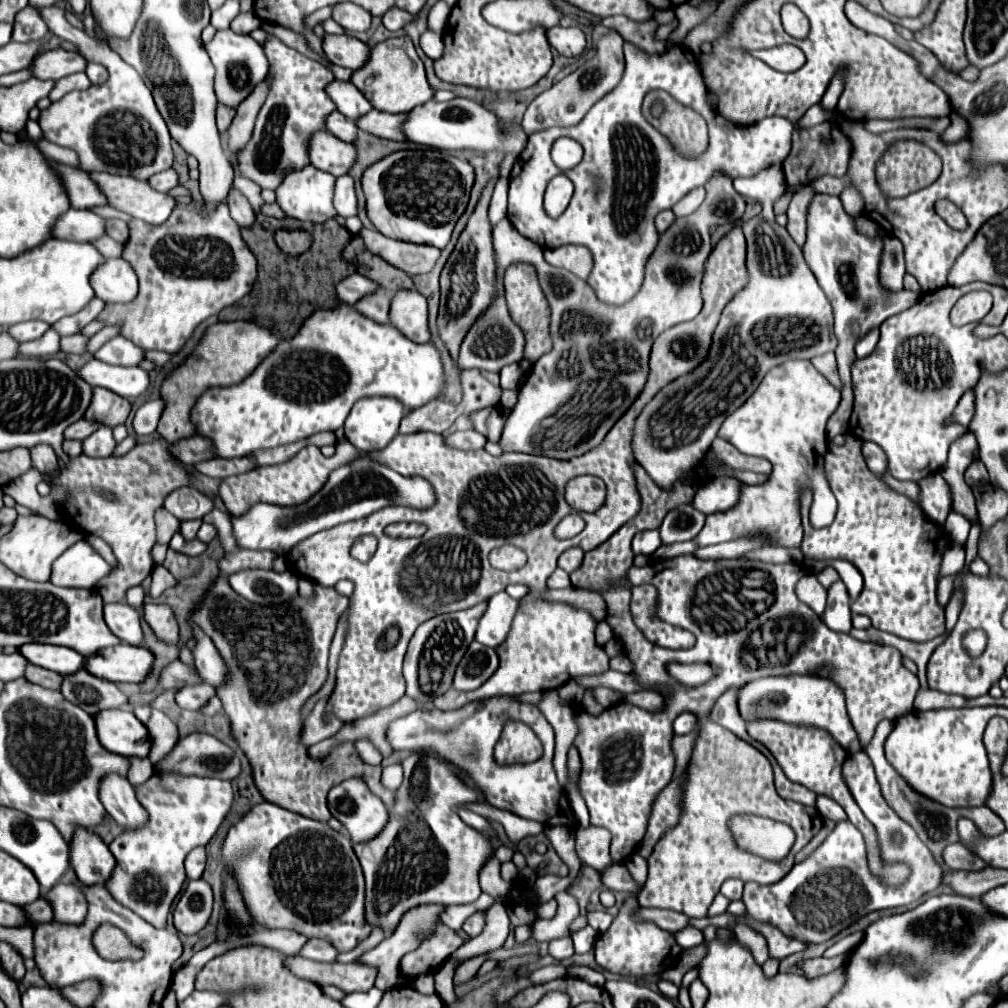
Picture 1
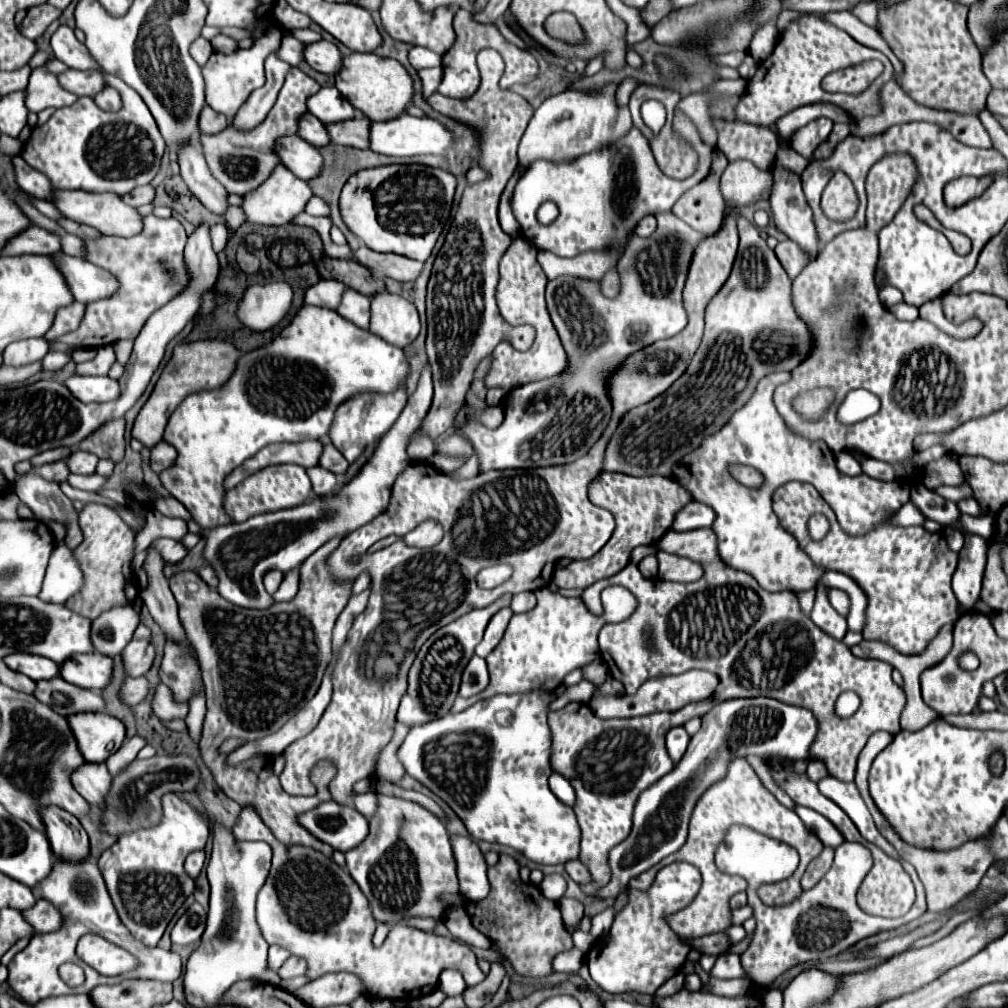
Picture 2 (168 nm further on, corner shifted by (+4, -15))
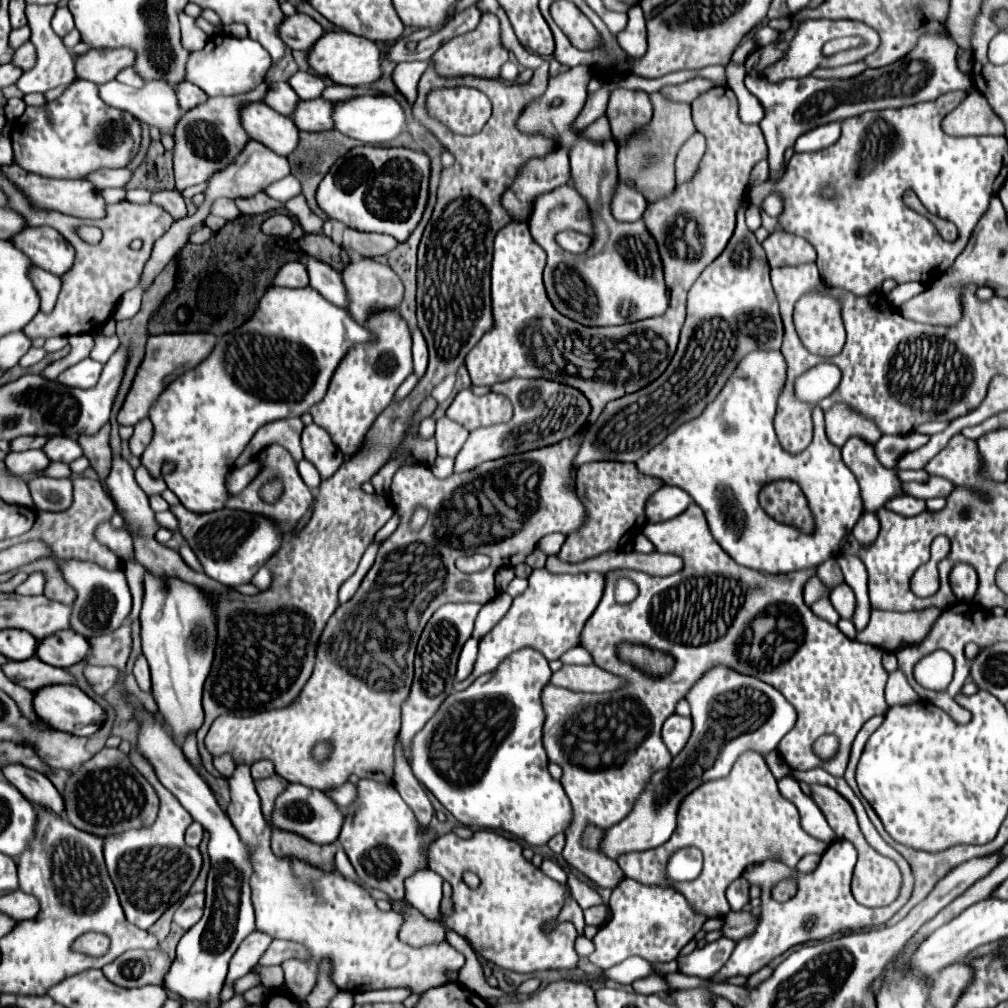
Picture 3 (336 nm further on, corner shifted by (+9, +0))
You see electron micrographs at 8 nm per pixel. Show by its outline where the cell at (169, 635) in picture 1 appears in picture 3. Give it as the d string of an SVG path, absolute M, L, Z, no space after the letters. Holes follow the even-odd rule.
M123 624L111 634L97 636L89 640L91 650L89 650L89 664L97 666L115 666L119 670L125 668L125 662L131 654L131 626Z

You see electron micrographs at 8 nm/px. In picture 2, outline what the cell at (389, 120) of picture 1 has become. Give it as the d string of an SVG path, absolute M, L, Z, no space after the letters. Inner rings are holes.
M346 119L340 123L328 123L326 131L328 131L330 143L368 149L368 139L370 139L368 119Z

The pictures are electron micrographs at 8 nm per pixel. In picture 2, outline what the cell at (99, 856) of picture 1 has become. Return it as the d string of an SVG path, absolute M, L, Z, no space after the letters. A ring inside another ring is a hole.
M50 805L40 809L40 817L46 829L46 837L56 857L60 859L84 859L90 853L88 835L80 821L62 807Z

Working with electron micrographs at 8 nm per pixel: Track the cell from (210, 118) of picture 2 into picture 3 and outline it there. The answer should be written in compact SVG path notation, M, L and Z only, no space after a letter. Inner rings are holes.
M185 82L177 86L177 98L179 98L179 106L187 112L189 108L195 108L197 104L205 104L209 96L205 96L205 92L201 92L201 88L197 88L195 84Z

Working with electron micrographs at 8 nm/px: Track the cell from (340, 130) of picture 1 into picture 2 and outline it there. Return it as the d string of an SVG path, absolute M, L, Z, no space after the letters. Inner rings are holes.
M304 113L298 119L298 135L302 139L306 139L310 145L314 147L324 147L330 143L328 135L326 135L326 127L322 121L318 121L312 113Z

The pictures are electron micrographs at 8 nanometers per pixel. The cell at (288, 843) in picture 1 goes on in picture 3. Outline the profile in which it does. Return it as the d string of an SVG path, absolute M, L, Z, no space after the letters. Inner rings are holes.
M237 764L229 778L231 802L227 816L237 828L239 836L253 848L253 876L251 876L251 900L255 908L257 930L283 940L301 942L309 950L307 960L285 960L281 964L285 972L285 986L297 998L305 1000L315 986L317 964L323 958L333 962L333 982L339 990L363 992L381 988L409 986L413 992L425 992L427 988L447 982L445 970L461 970L465 956L457 952L449 942L429 944L413 948L399 940L403 916L397 912L381 912L365 886L341 876L337 870L321 870L307 862L289 856L275 856L269 838L271 830L261 814L259 796L249 772L249 764Z

